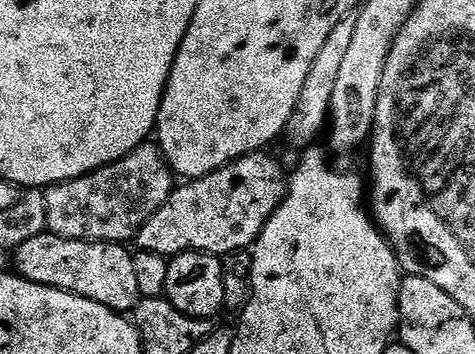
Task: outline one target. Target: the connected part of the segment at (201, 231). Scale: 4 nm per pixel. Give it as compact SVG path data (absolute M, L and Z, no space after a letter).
M253 152L251 156L214 170L197 180L181 183L170 194L170 198L142 226L135 238L134 244L141 252L159 254L165 258L181 256L183 252L207 252L209 256L225 257L232 252L242 252L251 249L256 239L262 234L266 222L280 208L286 191L286 172L280 169L280 164L274 157L264 152Z

